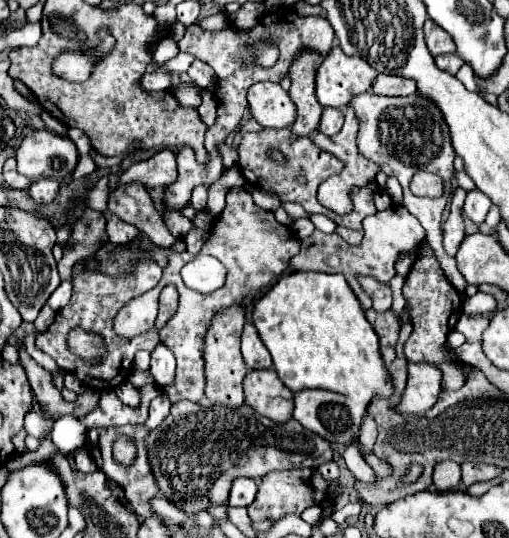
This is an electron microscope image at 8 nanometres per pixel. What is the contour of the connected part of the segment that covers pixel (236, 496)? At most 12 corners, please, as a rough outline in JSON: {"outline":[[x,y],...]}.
{"outline":[[251,478],[231,484],[229,506],[249,506],[257,484]]}

